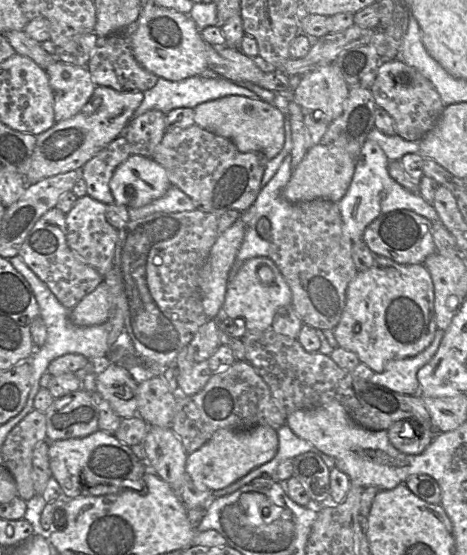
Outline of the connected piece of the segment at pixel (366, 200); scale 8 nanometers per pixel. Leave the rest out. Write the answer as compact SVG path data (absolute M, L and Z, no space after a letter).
M373 129L364 143L361 153L355 162L355 170L349 189L337 204L343 222L343 233L352 244L362 241L366 227L381 214L396 210L412 211L432 223L440 222L436 210L426 203L420 194L413 194L398 183L388 173L389 161L400 161L406 154L419 154L419 142L402 139L397 134L387 136L377 129Z

